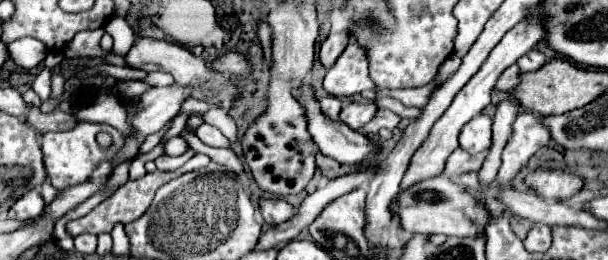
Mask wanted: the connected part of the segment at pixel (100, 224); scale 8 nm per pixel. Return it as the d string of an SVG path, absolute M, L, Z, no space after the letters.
M195 154L187 164L183 164L181 168L177 168L177 170L173 170L173 172L155 170L155 172L147 172L143 178L127 180L111 198L103 200L103 202L101 202L97 208L93 208L87 216L67 222L67 232L69 232L71 236L79 236L79 234L83 233L90 233L96 236L101 233L110 233L111 228L115 226L115 222L127 224L127 222L139 218L139 214L143 214L143 212L149 208L149 204L151 204L151 200L153 200L153 196L155 196L155 188L159 188L159 186L165 184L167 180L173 180L175 176L181 176L183 172L191 172L191 170L195 170L195 168L205 168L209 162L211 162L209 156L205 156L205 154Z

